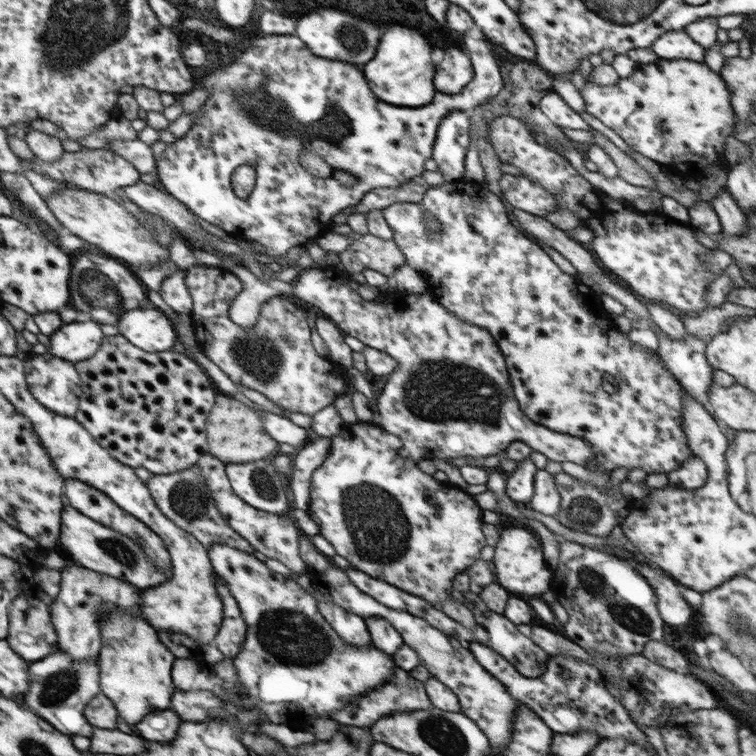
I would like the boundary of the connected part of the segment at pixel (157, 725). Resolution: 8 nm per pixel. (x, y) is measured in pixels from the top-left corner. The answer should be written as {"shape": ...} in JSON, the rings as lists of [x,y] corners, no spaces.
{"shape":[[[170,710],[154,712],[154,716],[150,716],[150,720],[142,720],[142,724],[136,724],[136,730],[146,740],[166,744],[176,738],[178,727],[182,722],[176,712],[170,712]]]}

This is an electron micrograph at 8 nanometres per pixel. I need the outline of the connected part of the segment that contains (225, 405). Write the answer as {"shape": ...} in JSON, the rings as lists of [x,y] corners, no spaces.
{"shape":[[[216,395],[214,406],[206,420],[209,453],[224,464],[244,464],[264,460],[278,450],[278,442],[272,440],[258,418],[258,414],[246,404],[228,395]]]}

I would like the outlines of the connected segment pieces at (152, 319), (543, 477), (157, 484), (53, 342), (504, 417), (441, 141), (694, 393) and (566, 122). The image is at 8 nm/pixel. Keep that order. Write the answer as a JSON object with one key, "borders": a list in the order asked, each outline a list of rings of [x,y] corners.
{"borders":[[[[132,310],[122,314],[116,323],[119,334],[128,338],[130,344],[145,352],[162,352],[172,350],[176,332],[168,318],[164,318],[158,310]]],[[[537,469],[534,475],[534,492],[528,506],[536,512],[555,516],[561,510],[561,496],[552,474],[546,469]]],[[[196,465],[174,474],[153,473],[145,483],[148,485],[157,507],[166,516],[170,516],[170,520],[175,521],[186,532],[194,535],[207,550],[213,544],[226,544],[232,548],[238,548],[242,552],[254,552],[254,548],[250,548],[250,544],[246,540],[242,540],[242,536],[238,536],[234,529],[228,526],[217,509],[217,505],[214,504],[213,496]]],[[[77,321],[74,323],[63,324],[61,328],[49,335],[50,344],[48,345],[49,354],[68,360],[74,364],[81,361],[93,359],[101,348],[105,340],[105,333],[100,324],[90,321]]],[[[313,266],[302,271],[293,282],[292,294],[320,309],[344,334],[358,338],[364,345],[388,354],[397,362],[382,393],[378,394],[378,412],[372,414],[372,424],[402,441],[402,456],[416,463],[425,457],[447,460],[472,456],[482,459],[502,453],[512,440],[520,440],[549,460],[591,465],[593,448],[584,439],[554,432],[525,416],[516,400],[504,356],[486,329],[458,320],[427,292],[418,295],[399,293],[399,298],[390,298],[390,302],[380,304],[361,298],[346,286],[346,279],[338,268]]],[[[456,108],[439,124],[431,157],[446,183],[464,178],[464,159],[471,143],[471,125],[466,111]]],[[[653,321],[649,328],[656,333],[658,337],[658,350],[657,355],[665,363],[667,369],[677,378],[677,381],[685,388],[685,392],[692,398],[695,398],[700,404],[705,407],[709,403],[709,390],[714,385],[713,382],[713,369],[706,354],[704,354],[707,342],[698,340],[697,336],[688,333],[683,336],[682,340],[674,340],[669,334],[666,334],[658,325]]],[[[558,93],[543,96],[539,102],[540,110],[560,128],[572,130],[591,130],[590,125],[580,115],[568,106]]]]}

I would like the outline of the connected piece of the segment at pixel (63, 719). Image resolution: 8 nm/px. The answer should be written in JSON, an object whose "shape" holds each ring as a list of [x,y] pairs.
{"shape":[[[58,650],[45,659],[29,663],[29,689],[24,698],[26,704],[43,717],[58,732],[66,736],[88,736],[93,734],[84,710],[93,696],[101,692],[100,663],[96,660],[74,660],[68,653]]]}

